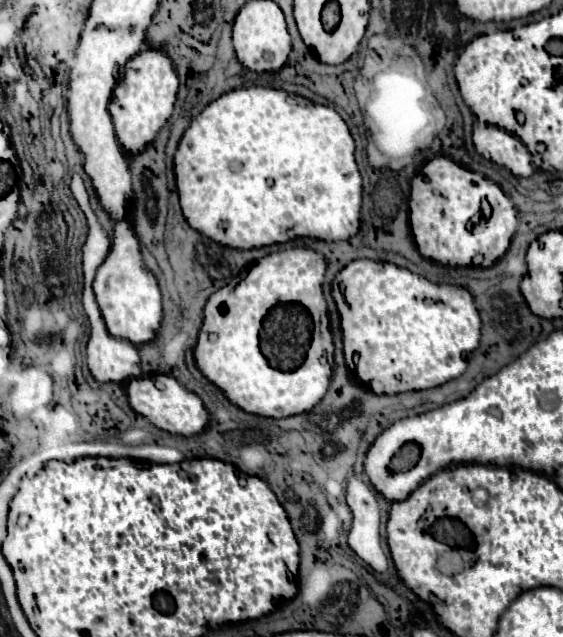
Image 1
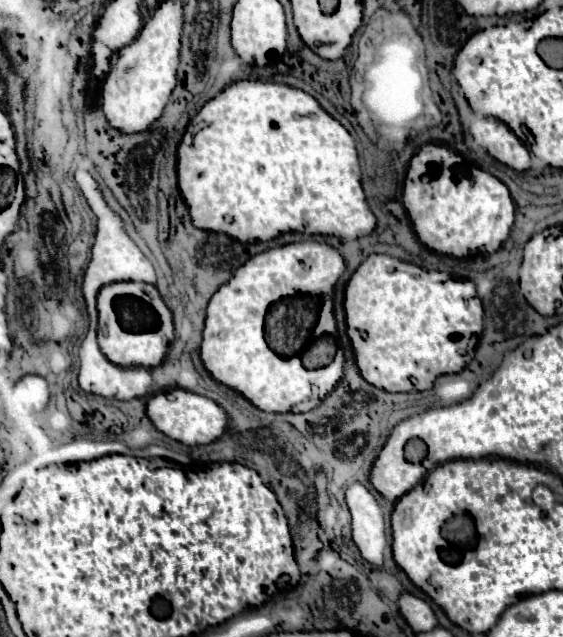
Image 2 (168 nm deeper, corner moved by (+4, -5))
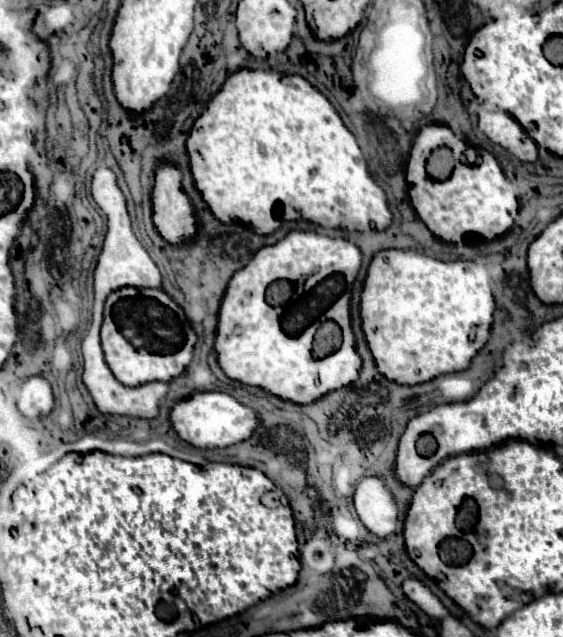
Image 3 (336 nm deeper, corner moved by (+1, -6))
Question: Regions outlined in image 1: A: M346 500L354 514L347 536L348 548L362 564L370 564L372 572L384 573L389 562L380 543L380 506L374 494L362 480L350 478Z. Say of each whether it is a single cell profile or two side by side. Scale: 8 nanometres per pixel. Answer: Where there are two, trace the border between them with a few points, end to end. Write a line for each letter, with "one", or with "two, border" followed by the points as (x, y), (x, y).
A: one

